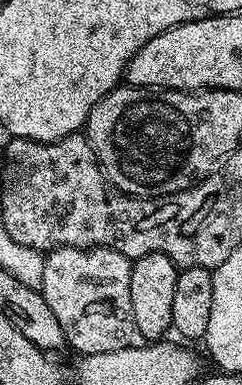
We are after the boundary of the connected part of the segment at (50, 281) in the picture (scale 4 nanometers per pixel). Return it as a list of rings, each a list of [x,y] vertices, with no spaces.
[[[64,245],[53,249],[45,256],[42,267],[41,295],[54,311],[58,323],[62,326],[65,342],[77,349],[77,354],[105,353],[127,349],[137,336],[134,327],[134,315],[130,311],[130,271],[132,261],[113,249],[75,249]]]

